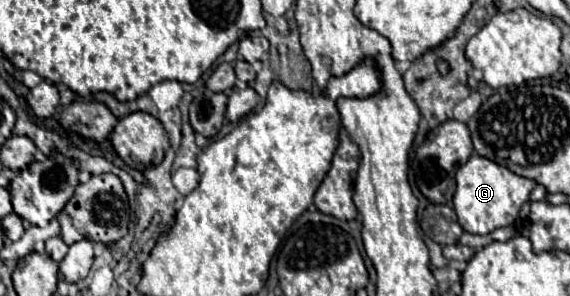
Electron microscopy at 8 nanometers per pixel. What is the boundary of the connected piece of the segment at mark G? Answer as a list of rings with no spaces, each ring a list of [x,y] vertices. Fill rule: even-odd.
[[[473,153],[469,161],[461,165],[457,171],[457,189],[453,195],[453,209],[457,213],[457,221],[467,233],[477,235],[487,235],[499,227],[507,227],[517,219],[519,209],[529,199],[533,187],[535,181],[519,177],[511,173],[507,167],[501,167]]]

